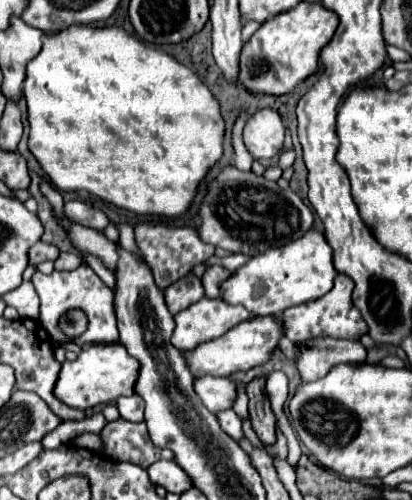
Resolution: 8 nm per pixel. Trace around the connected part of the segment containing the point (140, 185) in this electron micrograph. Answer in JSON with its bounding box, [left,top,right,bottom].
[24,26,224,216]

